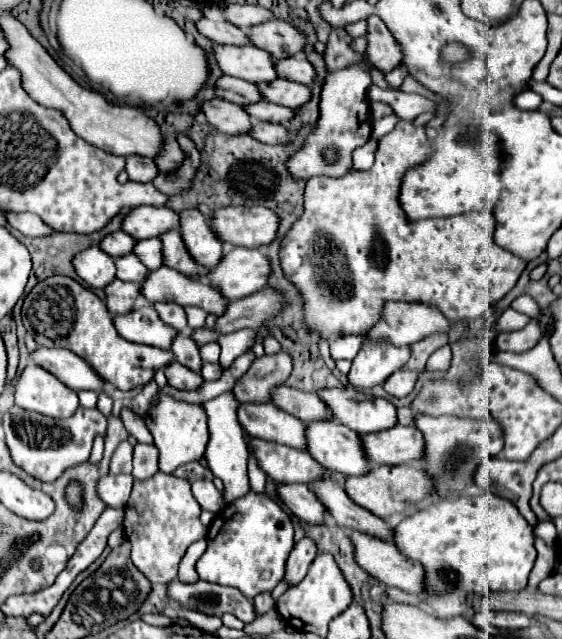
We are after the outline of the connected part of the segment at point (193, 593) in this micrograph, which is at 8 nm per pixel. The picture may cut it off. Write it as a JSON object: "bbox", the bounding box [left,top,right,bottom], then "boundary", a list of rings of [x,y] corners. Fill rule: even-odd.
{"bbox":[168,579,256,623],"boundary":[[[174,579],[168,583],[168,599],[204,615],[222,617],[224,613],[232,613],[244,623],[252,623],[256,617],[252,601],[248,601],[238,589],[208,581],[184,583],[180,579]]]}

